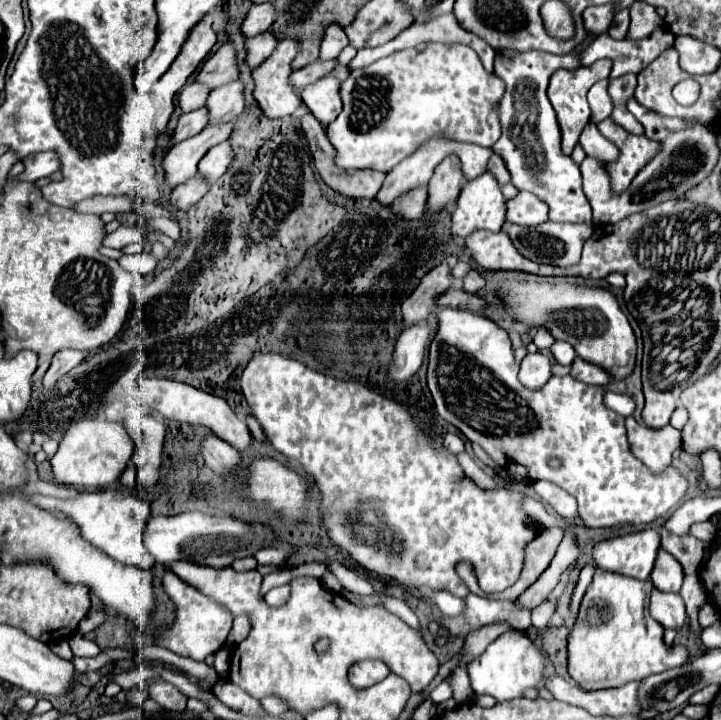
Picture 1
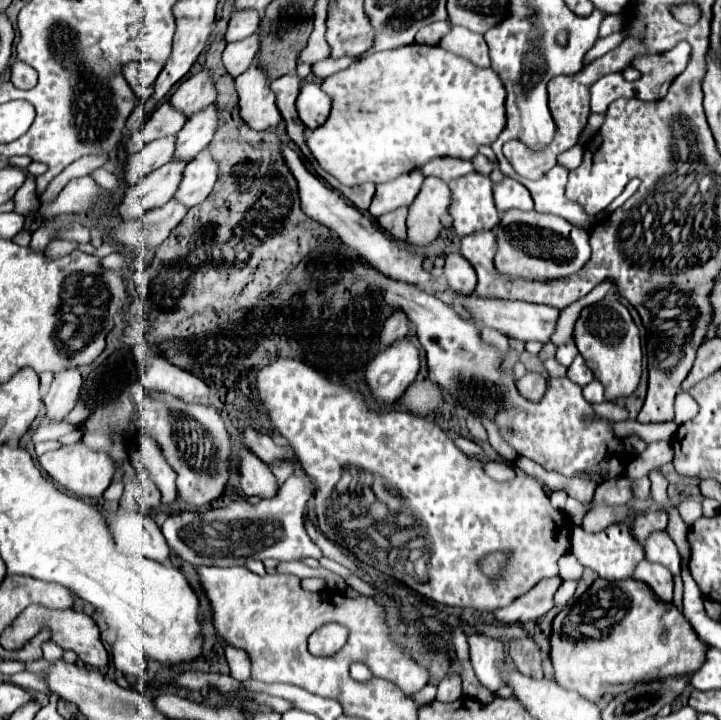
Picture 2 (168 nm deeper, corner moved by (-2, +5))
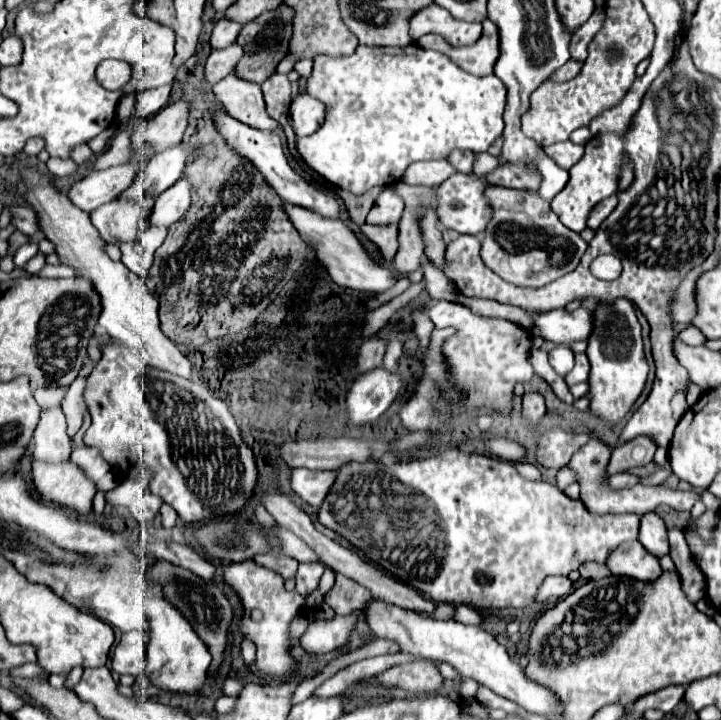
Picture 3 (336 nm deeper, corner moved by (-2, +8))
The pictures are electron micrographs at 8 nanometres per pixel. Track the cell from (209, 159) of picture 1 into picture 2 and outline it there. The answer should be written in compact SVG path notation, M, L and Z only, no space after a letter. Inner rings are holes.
M205 149L185 167L181 187L175 191L173 197L177 199L177 203L191 209L197 203L203 203L203 199L211 193L215 181L217 181L217 163Z

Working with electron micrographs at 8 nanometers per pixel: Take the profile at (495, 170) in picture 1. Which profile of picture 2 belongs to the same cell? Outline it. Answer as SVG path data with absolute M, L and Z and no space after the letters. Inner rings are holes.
M475 155L473 159L471 159L471 163L473 163L473 169L477 171L477 173L481 173L481 175L489 175L491 173L491 169L495 167L495 163L491 163L485 155Z

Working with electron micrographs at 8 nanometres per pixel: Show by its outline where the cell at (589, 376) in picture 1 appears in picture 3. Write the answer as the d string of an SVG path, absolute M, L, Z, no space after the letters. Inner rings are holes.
M575 354L575 368L565 376L565 382L569 386L585 382L589 378L589 360L587 354Z

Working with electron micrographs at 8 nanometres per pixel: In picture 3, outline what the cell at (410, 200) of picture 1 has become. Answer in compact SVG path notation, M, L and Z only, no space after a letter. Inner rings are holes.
M363 224L361 226L363 234L383 252L387 260L391 260L399 248L397 244L397 224L385 224L385 226L375 226L375 224Z

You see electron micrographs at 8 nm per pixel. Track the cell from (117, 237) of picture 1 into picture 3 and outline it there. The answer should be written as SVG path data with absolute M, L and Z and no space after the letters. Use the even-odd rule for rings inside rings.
M39 252L37 256L33 256L33 258L25 264L25 272L27 272L27 274L37 274L45 264L47 264L47 262L45 262L45 254Z

